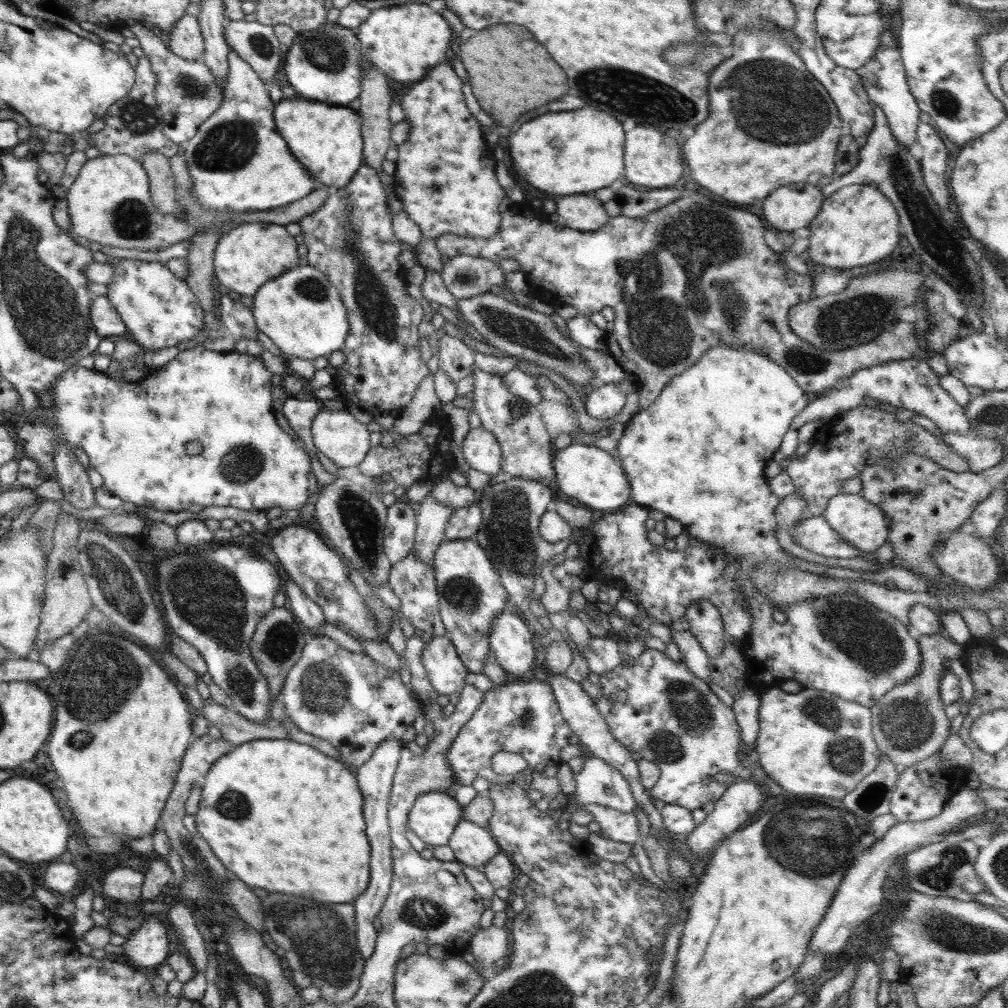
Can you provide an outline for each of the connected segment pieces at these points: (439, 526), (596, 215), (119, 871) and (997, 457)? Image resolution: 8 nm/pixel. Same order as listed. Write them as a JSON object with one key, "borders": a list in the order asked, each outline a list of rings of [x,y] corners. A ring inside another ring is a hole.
{"borders":[[[[432,492],[428,494],[424,500],[416,506],[416,530],[415,543],[413,553],[422,563],[430,565],[435,557],[438,545],[446,540],[444,530],[448,519],[456,509],[442,505],[440,501],[432,499]]],[[[593,194],[566,196],[556,202],[556,213],[563,226],[581,232],[599,230],[609,222],[602,201]]],[[[116,867],[104,878],[103,894],[104,898],[112,902],[124,902],[133,906],[141,902],[141,888],[145,874],[135,871],[131,867]]],[[[944,433],[944,441],[968,462],[968,472],[972,474],[997,466],[1004,457],[1004,446],[992,438]]]]}

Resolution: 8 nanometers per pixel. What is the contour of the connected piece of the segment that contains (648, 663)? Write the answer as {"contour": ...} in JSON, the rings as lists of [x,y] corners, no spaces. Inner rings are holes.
{"contour":[[[646,649],[638,658],[629,658],[629,656],[622,656],[622,661],[626,661],[629,666],[618,666],[611,670],[610,672],[605,672],[600,674],[600,683],[598,684],[602,690],[601,697],[605,698],[611,696],[611,694],[616,695],[616,699],[613,703],[608,706],[608,710],[600,710],[600,714],[606,721],[612,736],[620,743],[622,746],[630,749],[632,752],[638,752],[642,758],[653,762],[661,772],[657,783],[648,790],[649,795],[654,799],[662,800],[665,804],[674,804],[676,806],[681,806],[686,810],[693,811],[696,808],[700,808],[706,802],[718,800],[723,796],[727,785],[724,783],[719,783],[713,780],[708,784],[704,784],[703,780],[708,777],[718,774],[718,772],[724,772],[724,770],[729,770],[733,777],[736,779],[743,778],[744,780],[751,780],[752,782],[758,783],[756,778],[756,773],[751,773],[747,768],[744,768],[741,764],[741,758],[739,754],[749,754],[751,752],[747,751],[743,740],[741,739],[741,728],[733,716],[733,710],[726,706],[723,701],[721,701],[714,691],[709,687],[708,682],[698,678],[683,662],[672,661],[665,653],[658,651],[657,649]]]}

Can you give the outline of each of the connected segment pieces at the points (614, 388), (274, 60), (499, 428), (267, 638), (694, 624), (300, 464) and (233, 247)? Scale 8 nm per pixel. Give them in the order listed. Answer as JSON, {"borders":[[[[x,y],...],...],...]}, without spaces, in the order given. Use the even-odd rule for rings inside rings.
{"borders":[[[[602,383],[602,386],[588,394],[585,410],[598,420],[606,420],[620,414],[625,402],[625,392],[621,384]]],[[[230,19],[226,22],[224,37],[225,42],[233,48],[233,51],[256,71],[260,80],[263,80],[269,86],[273,84],[274,74],[281,67],[280,60],[286,53],[286,48],[275,36],[274,28],[258,22]]],[[[475,367],[470,375],[475,378],[473,409],[480,417],[481,428],[491,432],[499,443],[502,470],[510,478],[549,484],[552,479],[555,479],[552,450],[550,450],[550,444],[553,441],[540,416],[540,411],[534,404],[514,395],[512,390],[506,388],[502,383],[503,374],[498,376]]],[[[272,607],[265,615],[262,620],[256,625],[255,633],[251,636],[249,647],[252,653],[252,658],[255,659],[261,673],[265,676],[266,682],[269,686],[269,691],[272,696],[272,703],[274,696],[279,693],[283,686],[283,681],[287,675],[288,669],[300,658],[302,649],[306,644],[306,636],[302,631],[302,625],[297,621],[291,611],[284,607]]],[[[707,600],[692,603],[686,609],[684,620],[690,623],[692,634],[711,659],[722,654],[729,638],[724,632],[720,611],[714,604]]],[[[203,343],[200,345],[195,345],[193,348],[185,349],[184,351],[180,351],[176,358],[173,358],[166,366],[162,366],[156,369],[152,369],[151,373],[149,375],[146,375],[142,380],[139,380],[138,382],[124,382],[123,380],[120,381],[114,381],[114,379],[111,379],[108,377],[106,372],[97,371],[94,368],[93,369],[87,369],[85,367],[80,367],[79,365],[74,365],[67,368],[67,371],[61,376],[58,377],[55,380],[55,383],[53,384],[53,387],[51,388],[51,395],[53,396],[54,406],[47,412],[47,414],[51,414],[51,422],[54,424],[54,431],[56,431],[56,435],[60,437],[60,439],[64,439],[66,441],[66,445],[70,447],[70,449],[74,449],[75,447],[81,448],[86,455],[88,455],[90,465],[98,471],[98,473],[103,478],[103,488],[106,489],[108,492],[112,493],[114,496],[117,496],[118,498],[122,499],[122,501],[130,502],[136,507],[147,507],[147,508],[154,508],[156,510],[162,510],[162,512],[180,512],[180,510],[187,510],[192,505],[200,505],[201,507],[211,507],[211,506],[218,506],[218,507],[234,507],[241,510],[263,510],[266,511],[266,509],[271,509],[274,507],[278,507],[283,509],[284,511],[287,510],[298,510],[298,512],[302,513],[302,516],[300,516],[297,520],[298,523],[301,524],[310,524],[314,523],[316,520],[314,517],[311,517],[309,512],[307,511],[306,504],[308,504],[308,500],[310,500],[310,497],[316,494],[317,490],[317,479],[315,478],[315,475],[312,472],[311,469],[311,459],[308,454],[306,454],[305,450],[302,448],[302,446],[296,442],[284,431],[278,423],[276,423],[276,417],[275,417],[275,410],[272,408],[272,396],[271,396],[271,390],[273,389],[273,386],[271,385],[271,378],[273,373],[268,370],[268,368],[264,365],[264,362],[262,361],[260,355],[254,356],[253,354],[248,353],[237,353],[236,351],[222,351],[218,352],[215,350],[208,350],[207,348],[204,348]],[[188,442],[198,442],[202,446],[202,452],[198,455],[188,455],[186,454],[186,444]]],[[[266,222],[242,223],[224,234],[218,240],[213,260],[215,278],[221,286],[221,290],[233,290],[240,295],[254,296],[256,291],[270,279],[276,279],[283,272],[299,265],[299,255],[296,251],[296,240],[286,231],[286,227]]]]}

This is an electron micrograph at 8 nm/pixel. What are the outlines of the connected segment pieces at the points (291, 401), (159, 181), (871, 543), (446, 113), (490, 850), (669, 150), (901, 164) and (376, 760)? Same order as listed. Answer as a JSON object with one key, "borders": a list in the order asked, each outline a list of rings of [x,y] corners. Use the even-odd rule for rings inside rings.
{"borders":[[[[292,395],[285,397],[282,412],[292,430],[300,438],[300,444],[304,444],[309,453],[317,454],[311,427],[313,418],[320,411],[321,406],[315,400],[300,400]]],[[[147,152],[140,158],[149,178],[150,198],[162,214],[175,215],[175,180],[169,158],[157,152]]],[[[840,492],[829,502],[823,515],[826,522],[835,530],[846,542],[859,548],[864,552],[866,557],[872,557],[875,550],[884,543],[888,538],[888,521],[880,507],[868,502],[860,494],[845,494]]],[[[437,64],[402,97],[400,104],[405,112],[405,120],[410,125],[410,134],[402,144],[395,146],[398,159],[395,161],[393,192],[402,201],[402,210],[416,224],[417,238],[435,241],[445,233],[492,238],[500,229],[501,212],[498,206],[504,203],[504,190],[496,180],[496,160],[490,156],[488,144],[482,138],[480,124],[466,108],[460,78],[448,64]]],[[[460,806],[461,817],[451,834],[448,846],[454,851],[455,860],[467,864],[470,868],[482,871],[486,863],[499,853],[499,846],[496,844],[495,838],[487,827],[478,826],[463,817],[465,807]]],[[[636,126],[630,132],[626,132],[626,146],[624,146],[624,166],[626,166],[626,180],[638,186],[646,186],[648,189],[662,189],[664,186],[674,184],[680,180],[680,174],[684,168],[680,166],[680,148],[676,142],[670,142],[670,136],[660,134],[654,128]]],[[[872,103],[872,109],[874,126],[867,136],[866,144],[859,150],[859,163],[848,174],[834,176],[829,185],[823,186],[821,188],[823,198],[828,198],[839,188],[852,184],[875,186],[881,190],[882,194],[894,204],[900,218],[900,232],[906,236],[906,240],[916,250],[916,254],[921,256],[921,260],[935,272],[937,277],[950,284],[960,295],[966,306],[965,316],[960,320],[963,329],[967,329],[967,332],[980,332],[984,328],[980,312],[981,308],[986,308],[986,301],[983,295],[984,283],[983,276],[980,276],[979,259],[986,249],[974,239],[966,240],[964,236],[958,238],[954,226],[946,222],[940,208],[932,200],[930,192],[924,188],[923,172],[918,161],[910,154],[908,146],[902,146],[895,139],[882,108]],[[936,208],[938,208],[938,226],[936,226]]],[[[388,739],[379,742],[379,747],[372,756],[356,772],[357,783],[363,796],[364,820],[366,820],[366,836],[372,846],[370,856],[369,883],[366,890],[356,897],[353,903],[356,909],[356,950],[360,951],[362,959],[368,959],[375,950],[377,942],[377,930],[374,928],[374,920],[384,906],[384,901],[390,892],[392,870],[392,851],[390,829],[388,824],[388,805],[391,793],[393,776],[400,762],[401,751],[404,742],[400,739]]]]}

